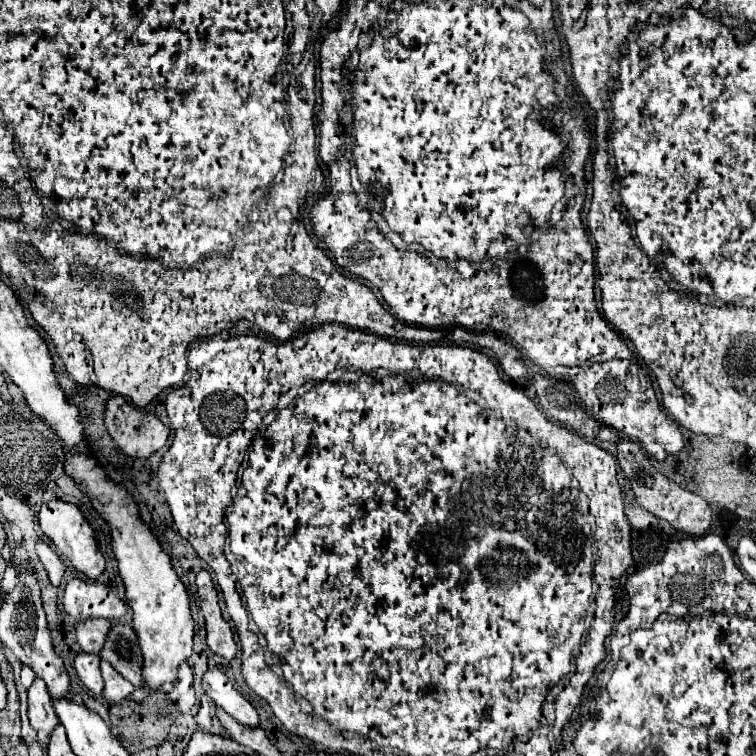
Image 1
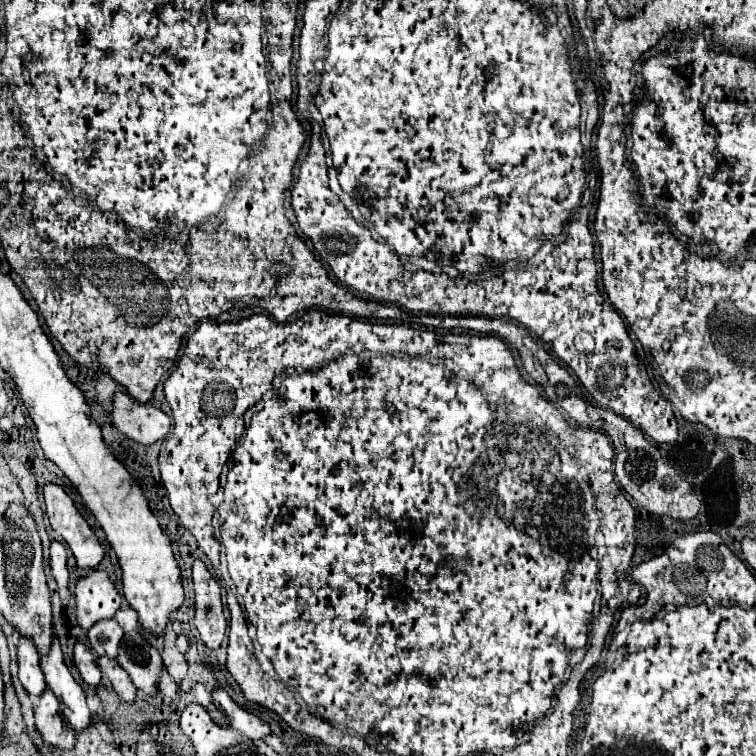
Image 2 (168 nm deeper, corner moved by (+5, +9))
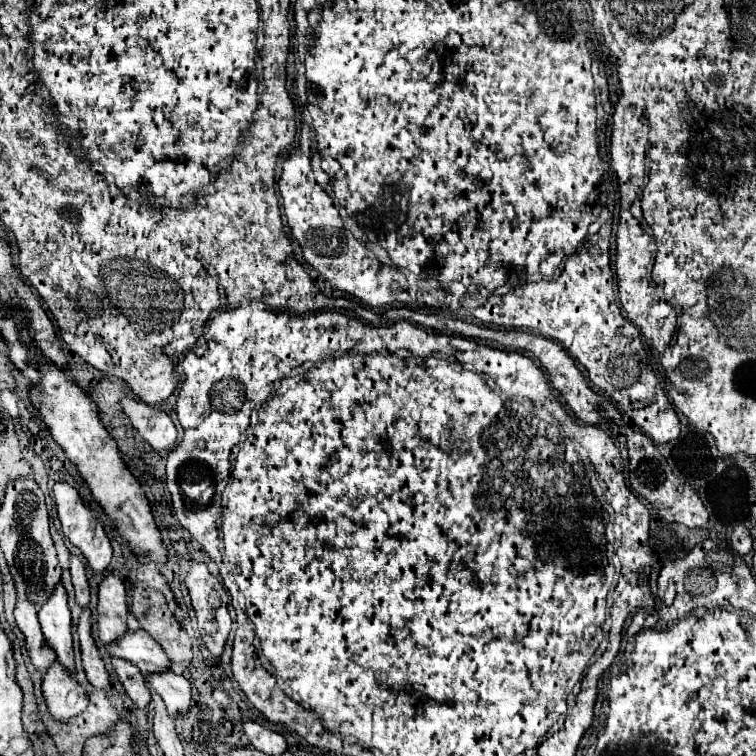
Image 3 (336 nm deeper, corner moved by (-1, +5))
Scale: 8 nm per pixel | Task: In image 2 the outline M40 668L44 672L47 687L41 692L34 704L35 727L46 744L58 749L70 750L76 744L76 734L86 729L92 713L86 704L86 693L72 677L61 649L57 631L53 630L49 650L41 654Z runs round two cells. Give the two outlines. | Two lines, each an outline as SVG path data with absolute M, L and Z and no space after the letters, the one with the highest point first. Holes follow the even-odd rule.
M55 629L49 650L45 654L41 654L39 662L47 686L60 700L63 717L75 728L75 733L80 733L88 726L92 713L86 704L86 693L72 677L73 675L65 662Z
M50 687L41 692L34 704L35 727L46 744L70 750L76 744L75 728L63 717L61 703Z

